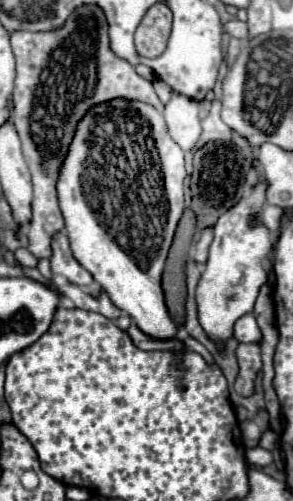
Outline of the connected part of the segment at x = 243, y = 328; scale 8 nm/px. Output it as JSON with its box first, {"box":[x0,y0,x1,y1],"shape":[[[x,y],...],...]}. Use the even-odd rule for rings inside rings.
{"box":[234,314,262,344],"shape":[[[246,314],[234,324],[234,338],[238,342],[256,342],[256,344],[262,342],[262,332],[256,324],[254,314]]]}

